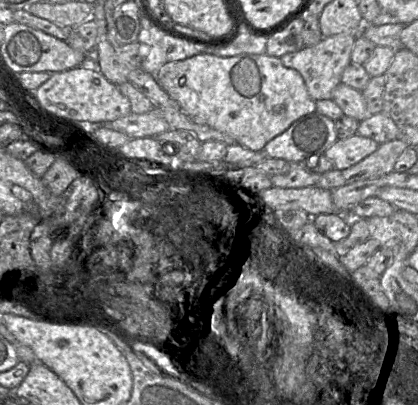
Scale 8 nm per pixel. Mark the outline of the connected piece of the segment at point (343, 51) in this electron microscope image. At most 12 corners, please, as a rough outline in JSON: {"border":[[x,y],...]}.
{"border":[[359,32],[323,38],[280,57],[310,97],[332,98]]}

